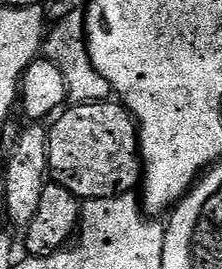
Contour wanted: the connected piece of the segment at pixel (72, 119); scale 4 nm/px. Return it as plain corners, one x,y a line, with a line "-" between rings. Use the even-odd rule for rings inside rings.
113,99
70,104
53,123
49,129
49,171
56,184
67,187
67,191
85,201
120,197
123,193
133,193
136,185
138,188
143,177
139,130
132,113
124,105

